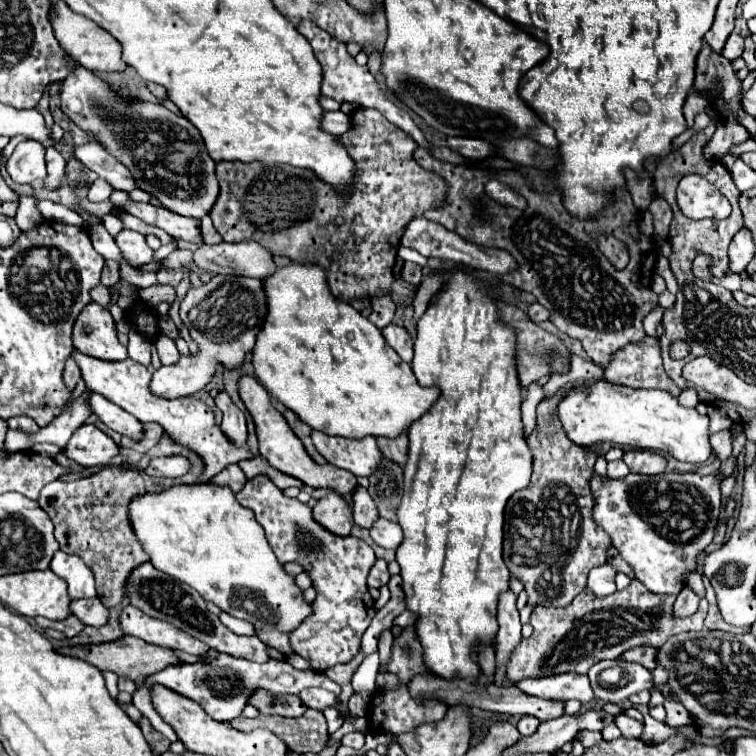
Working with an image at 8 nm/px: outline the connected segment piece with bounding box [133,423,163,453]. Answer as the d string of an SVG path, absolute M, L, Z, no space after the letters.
M145 423L145 427L147 427L147 439L143 439L143 443L133 443L133 449L141 451L141 453L147 453L163 437L163 429L157 423Z

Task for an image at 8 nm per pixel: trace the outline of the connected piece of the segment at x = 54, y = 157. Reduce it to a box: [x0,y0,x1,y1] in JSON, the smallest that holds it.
[43,146,67,189]

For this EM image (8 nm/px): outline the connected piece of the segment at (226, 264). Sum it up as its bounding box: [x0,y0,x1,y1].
[195,239,277,279]

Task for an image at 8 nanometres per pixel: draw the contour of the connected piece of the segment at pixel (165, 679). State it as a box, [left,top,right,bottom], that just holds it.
[132,651,341,742]

